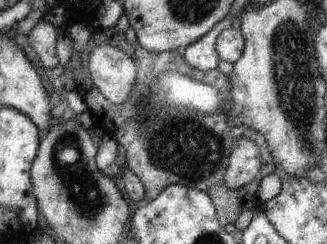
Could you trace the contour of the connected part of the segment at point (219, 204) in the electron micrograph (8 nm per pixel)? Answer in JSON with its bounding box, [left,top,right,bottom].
[75,28,276,226]

